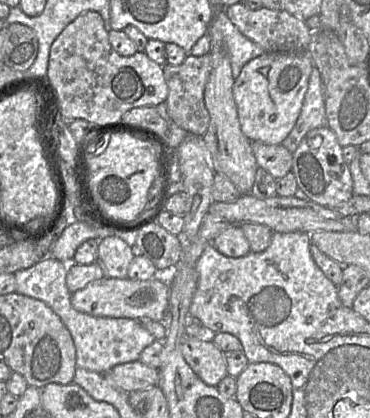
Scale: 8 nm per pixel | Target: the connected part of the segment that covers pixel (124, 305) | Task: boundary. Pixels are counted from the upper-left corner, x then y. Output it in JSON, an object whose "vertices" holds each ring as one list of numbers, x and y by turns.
{"vertices":[[165,275,151,279,103,277,72,293,73,307,83,313,97,317,132,318,148,317,162,321,169,303,169,287]]}

